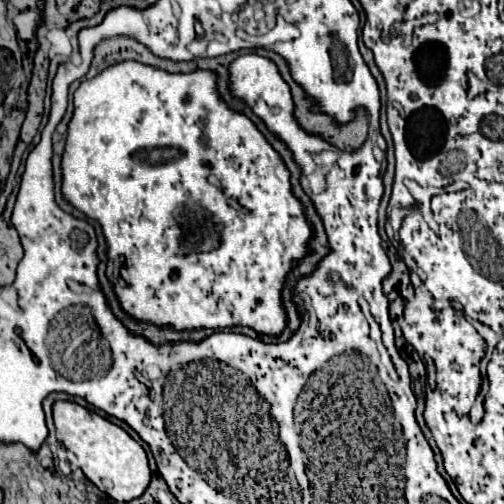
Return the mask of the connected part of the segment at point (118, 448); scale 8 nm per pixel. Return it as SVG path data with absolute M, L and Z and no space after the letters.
M55 402L53 420L59 442L77 456L79 468L101 492L117 502L131 502L147 490L151 482L147 454L123 428L75 402Z

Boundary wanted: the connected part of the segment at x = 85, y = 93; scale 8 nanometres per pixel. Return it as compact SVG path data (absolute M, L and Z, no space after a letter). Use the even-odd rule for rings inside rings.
M117 64L113 68L105 68L101 76L83 82L75 92L75 112L69 122L69 136L63 154L63 196L75 208L83 210L87 216L95 218L101 224L109 246L107 274L115 284L115 290L119 292L123 310L129 312L133 318L157 326L167 324L175 330L187 328L223 330L231 326L249 326L269 336L279 336L283 332L285 312L281 308L281 288L295 260L305 256L307 242L311 238L311 228L305 222L303 204L291 192L287 166L247 116L233 112L225 102L221 102L215 90L213 72L197 70L193 74L169 74L157 68L149 68L145 64ZM117 260L125 260L125 268L119 270L119 274L115 266Z

